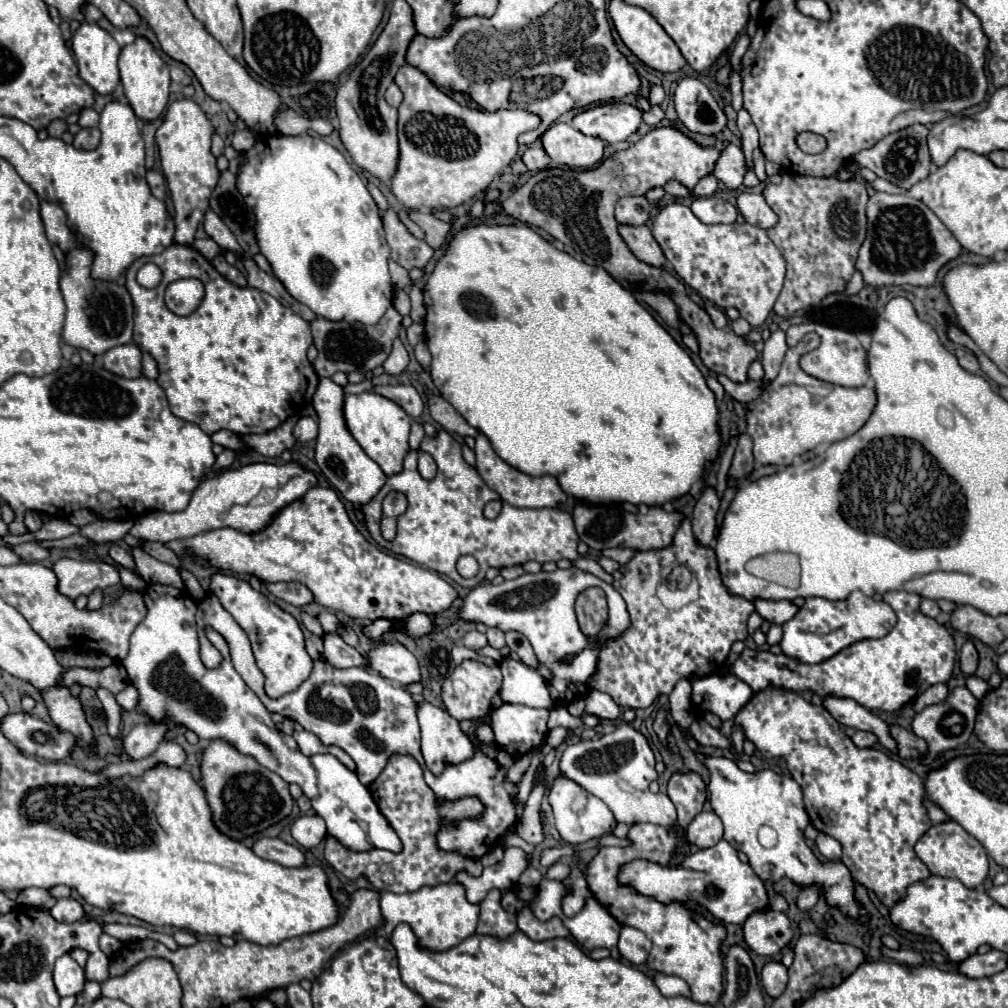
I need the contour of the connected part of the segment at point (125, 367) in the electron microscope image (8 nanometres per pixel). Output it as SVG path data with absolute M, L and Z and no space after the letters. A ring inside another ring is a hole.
M134 343L112 347L102 359L104 367L118 377L138 379L142 375L142 351Z

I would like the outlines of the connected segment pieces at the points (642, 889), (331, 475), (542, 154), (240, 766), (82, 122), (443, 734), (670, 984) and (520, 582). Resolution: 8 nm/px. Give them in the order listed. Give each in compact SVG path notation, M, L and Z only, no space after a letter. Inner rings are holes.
M718 841L714 847L700 849L688 855L680 865L658 865L644 859L634 859L620 867L618 883L622 887L632 887L638 895L652 897L664 905L670 903L698 903L702 909L710 911L722 923L740 925L750 913L760 911L768 905L766 889L762 879L752 871L750 865L738 859L736 849L728 841Z
M320 379L316 395L312 397L312 405L318 413L318 425L320 425L316 439L316 463L324 473L324 477L342 493L346 501L352 501L356 505L366 505L386 483L386 475L382 473L378 463L374 463L364 453L364 449L356 443L356 439L346 429L342 417L342 403L344 403L342 387L336 385L332 379Z
M532 145L530 149L526 149L526 153L522 155L522 161L528 167L528 171L532 171L532 173L542 171L550 165L550 157L540 145Z
M212 741L202 755L202 787L206 791L206 799L212 811L212 821L216 829L234 839L242 841L264 829L280 823L292 811L292 797L288 791L288 783L280 779L276 773L260 767L256 759L240 755L234 747L224 741Z
M94 109L80 111L80 119L78 119L80 127L98 127L98 123L100 123L100 115Z
M420 701L416 707L416 717L420 723L420 731L422 731L422 755L424 755L424 761L428 763L426 767L434 775L438 775L446 763L464 763L474 757L476 749L474 749L472 739L460 729L460 721L454 719L446 709Z
M656 973L656 975L654 975L654 985L660 989L660 993L662 993L664 997L676 997L676 995L688 997L688 995L690 995L690 989L688 989L686 981L682 981L682 979L676 977L676 975Z
M576 567L556 569L552 573L546 573L546 571L540 571L534 575L524 573L518 579L504 581L500 585L480 583L464 597L458 617L464 621L472 621L472 623L484 623L486 627L498 627L504 633L518 631L518 633L526 635L530 645L534 647L538 661L554 673L554 679L548 681L550 697L554 699L554 703L566 705L576 695L582 693L582 697L584 697L588 693L588 687L584 683L588 681L588 675L592 675L592 671L596 671L596 651L588 645L588 639L580 631L576 615L574 615L574 601L588 587L602 587L606 593L606 599L608 599L610 617L608 617L608 623L604 625L604 629L600 631L600 639L604 641L604 639L620 635L620 631L624 631L630 625L626 603L624 603L622 595L612 585L608 585L602 579L598 579L590 573L584 573ZM506 593L508 593L508 605L506 605Z

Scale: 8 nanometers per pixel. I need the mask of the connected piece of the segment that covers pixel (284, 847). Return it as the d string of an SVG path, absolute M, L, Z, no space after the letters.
M260 839L254 843L252 849L258 857L280 863L284 867L302 867L304 865L304 853L282 839Z

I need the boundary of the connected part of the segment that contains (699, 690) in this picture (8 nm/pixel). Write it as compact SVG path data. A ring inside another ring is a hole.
M734 673L726 677L710 675L692 681L692 707L696 711L710 711L720 719L734 719L734 715L752 699L754 691Z

